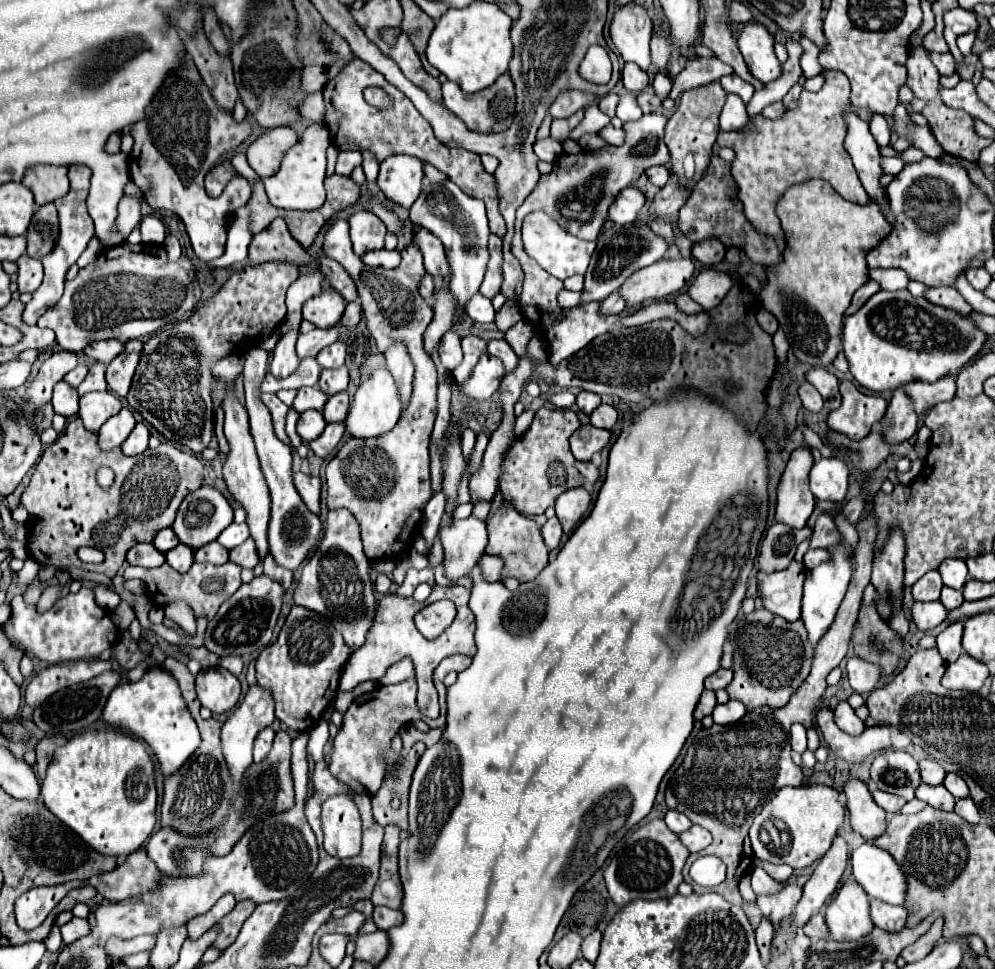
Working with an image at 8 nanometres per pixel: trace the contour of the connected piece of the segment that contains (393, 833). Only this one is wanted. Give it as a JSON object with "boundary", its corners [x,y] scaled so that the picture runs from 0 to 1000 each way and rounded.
{"boundary":[[[398,850],[388,852],[388,863],[384,869],[384,894],[382,894],[382,908],[374,923],[376,935],[390,935],[402,937],[404,935],[404,910],[400,900],[400,871],[402,871],[402,854]]]}

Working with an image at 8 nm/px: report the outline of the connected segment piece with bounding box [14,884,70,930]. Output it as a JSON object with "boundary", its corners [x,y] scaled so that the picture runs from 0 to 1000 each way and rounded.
{"boundary":[[[58,912],[58,914],[36,914],[24,921],[14,935],[18,956],[22,960],[38,958],[68,918],[70,918],[68,912]]]}

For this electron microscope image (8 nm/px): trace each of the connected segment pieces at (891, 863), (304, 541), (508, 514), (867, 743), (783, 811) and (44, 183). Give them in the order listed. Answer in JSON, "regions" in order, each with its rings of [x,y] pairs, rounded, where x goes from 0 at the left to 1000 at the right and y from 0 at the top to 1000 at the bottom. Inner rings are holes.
{"regions":[[[[868,869],[856,879],[856,896],[860,910],[874,927],[901,935],[911,933],[913,908],[894,879],[878,873],[876,869]]],[[[253,357],[247,363],[247,376],[245,376],[245,400],[247,400],[247,423],[251,429],[251,448],[257,456],[257,466],[261,473],[261,481],[263,487],[267,491],[269,504],[271,504],[271,514],[273,514],[273,528],[271,528],[271,545],[269,545],[269,559],[271,559],[271,572],[277,576],[277,580],[281,580],[281,584],[289,586],[289,588],[297,588],[304,578],[308,576],[308,572],[318,566],[322,551],[324,551],[324,541],[320,537],[318,530],[314,530],[304,514],[297,510],[297,504],[293,502],[293,469],[291,469],[291,460],[287,460],[285,456],[281,456],[275,448],[273,442],[273,429],[271,423],[265,419],[265,415],[261,413],[261,396],[267,388],[267,380],[269,380],[269,363]]],[[[507,520],[492,537],[488,537],[488,541],[490,541],[488,572],[498,572],[507,576],[509,584],[505,596],[517,594],[523,601],[531,601],[537,594],[541,594],[541,590],[551,582],[551,568],[543,553],[543,545],[539,543],[537,537],[521,530],[513,520]]],[[[822,733],[820,737],[820,745],[834,770],[836,776],[840,776],[844,782],[848,782],[850,786],[866,786],[870,780],[874,780],[880,774],[890,774],[894,772],[896,764],[896,751],[890,747],[882,747],[882,749],[874,749],[870,751],[864,760],[854,760],[850,755],[846,755],[838,743],[836,743],[836,733]]],[[[802,811],[802,813],[786,813],[780,817],[780,821],[766,834],[766,838],[758,844],[758,850],[754,852],[754,867],[756,867],[756,877],[762,885],[772,888],[776,892],[792,892],[798,898],[810,896],[816,890],[824,888],[832,875],[836,873],[836,867],[840,865],[842,857],[846,854],[848,848],[848,830],[844,828],[844,817],[834,811]],[[770,846],[782,846],[790,852],[794,859],[794,873],[792,875],[778,875],[778,871],[766,871],[762,865],[762,859]]],[[[36,171],[28,175],[22,190],[32,196],[36,213],[44,213],[68,200],[68,173],[64,171]]]]}

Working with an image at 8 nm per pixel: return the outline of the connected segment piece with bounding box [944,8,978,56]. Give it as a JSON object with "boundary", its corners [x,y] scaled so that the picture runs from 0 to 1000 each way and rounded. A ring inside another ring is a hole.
{"boundary":[[[959,8],[959,10],[953,10],[949,14],[949,39],[955,47],[955,54],[961,58],[965,56],[963,50],[961,50],[961,39],[965,35],[973,35],[973,33],[981,33],[983,31],[983,21],[977,12],[971,12],[971,10],[965,10],[965,8]]]}

